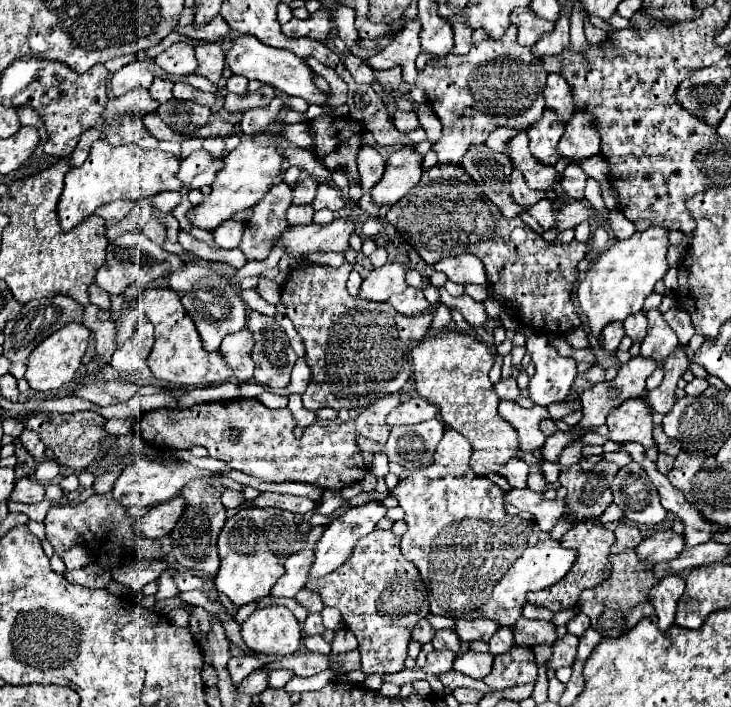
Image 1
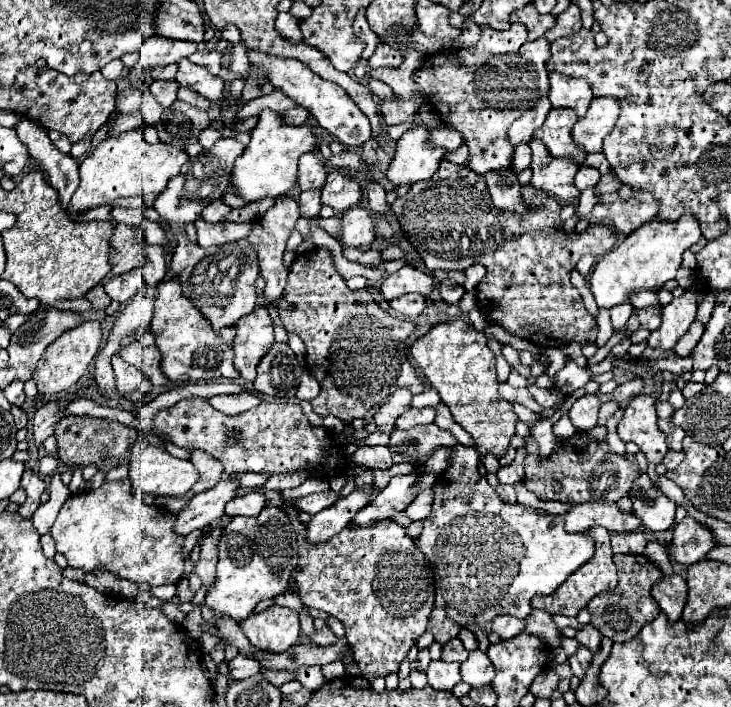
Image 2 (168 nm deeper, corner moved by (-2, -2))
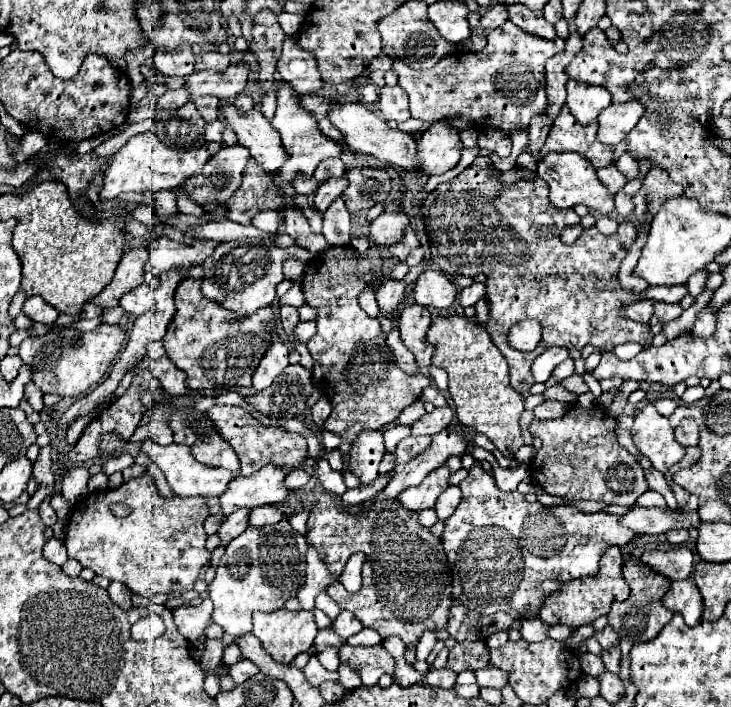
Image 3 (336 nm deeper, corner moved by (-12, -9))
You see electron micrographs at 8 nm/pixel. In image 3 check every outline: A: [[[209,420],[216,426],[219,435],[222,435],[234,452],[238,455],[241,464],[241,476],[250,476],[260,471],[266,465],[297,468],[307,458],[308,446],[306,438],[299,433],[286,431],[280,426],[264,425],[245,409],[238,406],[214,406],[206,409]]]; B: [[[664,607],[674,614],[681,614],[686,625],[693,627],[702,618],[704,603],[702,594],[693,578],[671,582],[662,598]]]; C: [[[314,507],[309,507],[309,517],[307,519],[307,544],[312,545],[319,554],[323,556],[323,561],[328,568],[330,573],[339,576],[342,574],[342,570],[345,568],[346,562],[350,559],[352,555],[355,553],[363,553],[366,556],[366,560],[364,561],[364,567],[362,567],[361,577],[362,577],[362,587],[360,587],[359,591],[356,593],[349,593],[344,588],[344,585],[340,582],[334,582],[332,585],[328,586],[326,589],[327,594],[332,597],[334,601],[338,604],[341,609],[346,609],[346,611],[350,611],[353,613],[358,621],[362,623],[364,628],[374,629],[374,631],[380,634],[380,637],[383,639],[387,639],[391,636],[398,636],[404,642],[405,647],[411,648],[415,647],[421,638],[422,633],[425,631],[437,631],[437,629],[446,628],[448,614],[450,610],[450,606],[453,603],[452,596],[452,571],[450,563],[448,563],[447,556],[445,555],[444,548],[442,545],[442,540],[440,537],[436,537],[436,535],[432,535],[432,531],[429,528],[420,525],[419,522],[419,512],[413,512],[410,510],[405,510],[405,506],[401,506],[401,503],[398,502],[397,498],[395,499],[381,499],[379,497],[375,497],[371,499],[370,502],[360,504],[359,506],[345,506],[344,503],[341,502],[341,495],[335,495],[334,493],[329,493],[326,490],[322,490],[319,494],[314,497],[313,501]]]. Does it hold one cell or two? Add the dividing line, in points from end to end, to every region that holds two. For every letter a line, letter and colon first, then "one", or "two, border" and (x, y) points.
A: one
B: one
C: one

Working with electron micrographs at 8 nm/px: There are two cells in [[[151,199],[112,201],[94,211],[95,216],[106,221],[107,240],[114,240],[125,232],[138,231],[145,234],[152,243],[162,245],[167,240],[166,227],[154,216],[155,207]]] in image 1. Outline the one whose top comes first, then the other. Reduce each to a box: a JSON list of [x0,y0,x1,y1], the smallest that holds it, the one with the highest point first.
[[106,198,167,245],[94,201,135,227]]

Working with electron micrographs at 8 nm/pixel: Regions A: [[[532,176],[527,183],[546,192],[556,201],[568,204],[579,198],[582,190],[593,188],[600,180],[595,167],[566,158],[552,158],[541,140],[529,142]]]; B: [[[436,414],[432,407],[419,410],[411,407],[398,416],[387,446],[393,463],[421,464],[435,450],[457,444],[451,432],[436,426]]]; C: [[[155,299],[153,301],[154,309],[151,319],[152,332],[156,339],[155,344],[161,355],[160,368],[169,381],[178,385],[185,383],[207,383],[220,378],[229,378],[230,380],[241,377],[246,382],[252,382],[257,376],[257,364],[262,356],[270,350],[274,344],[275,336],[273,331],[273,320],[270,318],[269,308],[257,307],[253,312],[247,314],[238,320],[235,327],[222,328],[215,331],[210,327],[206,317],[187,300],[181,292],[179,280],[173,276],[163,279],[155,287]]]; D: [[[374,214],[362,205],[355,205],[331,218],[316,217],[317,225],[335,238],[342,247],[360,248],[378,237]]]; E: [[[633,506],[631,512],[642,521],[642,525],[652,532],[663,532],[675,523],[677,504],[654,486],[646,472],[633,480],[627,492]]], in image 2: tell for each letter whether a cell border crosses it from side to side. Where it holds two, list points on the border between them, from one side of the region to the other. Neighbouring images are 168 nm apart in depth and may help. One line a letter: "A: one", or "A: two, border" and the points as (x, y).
A: two, border (581, 165), (575, 171), (573, 177), (573, 184), (579, 191)
B: two, border (433, 423), (416, 424), (408, 429), (395, 429)
C: two, border (235, 327), (234, 335), (231, 339), (232, 363), (239, 376)
D: two, border (338, 214), (339, 241), (341, 243)
E: one

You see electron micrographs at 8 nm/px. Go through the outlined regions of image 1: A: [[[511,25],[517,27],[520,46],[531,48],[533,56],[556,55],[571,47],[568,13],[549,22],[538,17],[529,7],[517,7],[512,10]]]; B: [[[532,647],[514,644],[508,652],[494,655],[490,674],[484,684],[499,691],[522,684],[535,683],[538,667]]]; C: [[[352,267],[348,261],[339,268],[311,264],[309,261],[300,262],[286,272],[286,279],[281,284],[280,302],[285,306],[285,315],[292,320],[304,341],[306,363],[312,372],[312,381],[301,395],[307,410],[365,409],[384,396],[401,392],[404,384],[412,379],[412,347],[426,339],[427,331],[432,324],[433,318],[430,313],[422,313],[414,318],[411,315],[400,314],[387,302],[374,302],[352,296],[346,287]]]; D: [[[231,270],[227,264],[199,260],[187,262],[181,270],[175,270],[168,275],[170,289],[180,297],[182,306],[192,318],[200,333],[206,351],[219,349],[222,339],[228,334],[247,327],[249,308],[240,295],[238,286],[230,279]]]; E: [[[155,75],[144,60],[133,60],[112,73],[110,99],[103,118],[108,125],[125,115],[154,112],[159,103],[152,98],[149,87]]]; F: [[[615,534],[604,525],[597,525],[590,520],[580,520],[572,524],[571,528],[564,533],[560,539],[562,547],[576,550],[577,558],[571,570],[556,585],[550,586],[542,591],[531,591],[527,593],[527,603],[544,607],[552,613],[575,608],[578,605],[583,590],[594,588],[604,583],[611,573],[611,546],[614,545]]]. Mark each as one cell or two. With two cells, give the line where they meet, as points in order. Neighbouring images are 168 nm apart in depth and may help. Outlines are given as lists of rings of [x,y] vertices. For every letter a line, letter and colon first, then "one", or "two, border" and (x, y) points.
A: two, border (555, 22), (554, 26), (545, 32), (531, 47)
B: one
C: one
D: one
E: two, border (148, 89), (143, 86), (137, 86), (122, 95), (110, 96)
F: one

